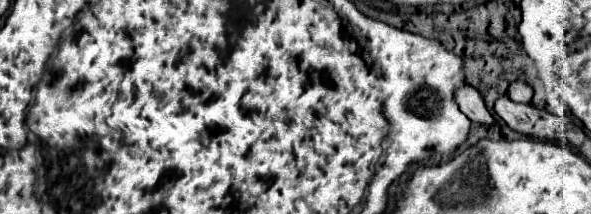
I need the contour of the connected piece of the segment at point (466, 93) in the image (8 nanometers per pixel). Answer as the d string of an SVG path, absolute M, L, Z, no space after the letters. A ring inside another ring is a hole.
M466 86L462 90L456 92L456 102L460 106L460 110L472 120L472 122L478 122L482 126L494 126L496 120L494 116L486 110L486 104L480 96L480 92L472 86Z

